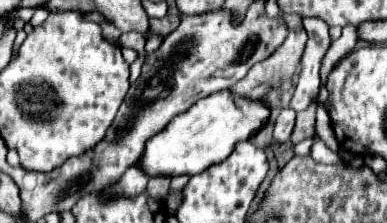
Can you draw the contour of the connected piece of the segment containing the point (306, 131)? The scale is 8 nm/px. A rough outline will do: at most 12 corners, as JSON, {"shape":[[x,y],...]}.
{"shape":[[316,103],[298,113],[292,143],[314,137]]}

